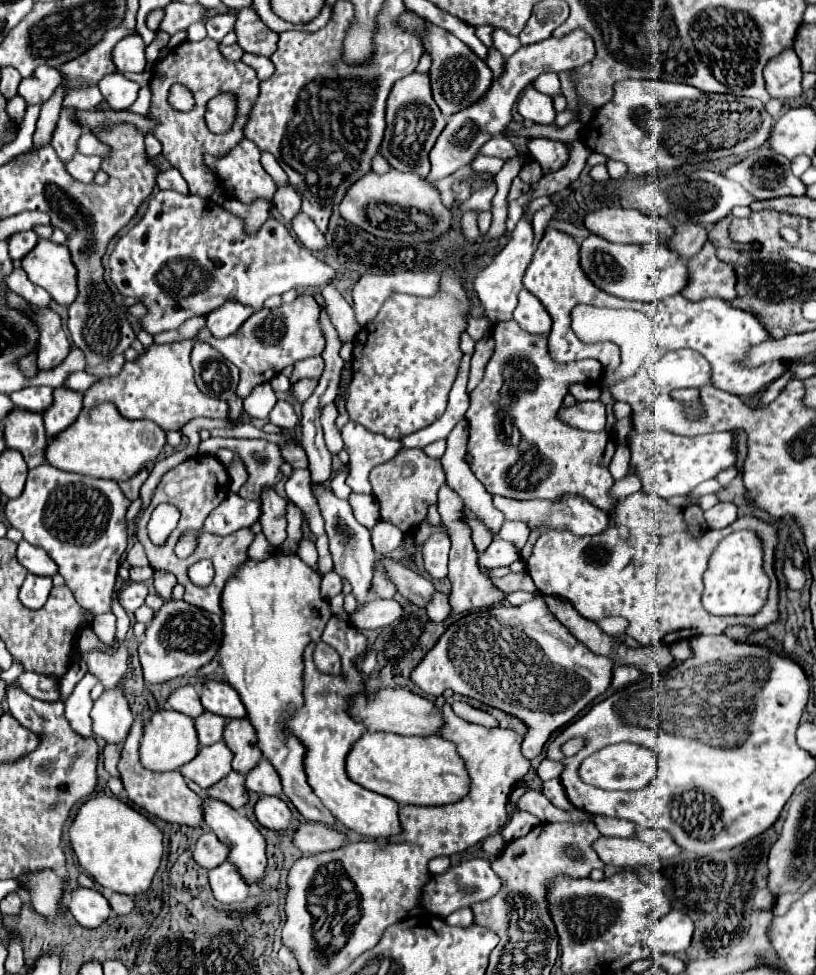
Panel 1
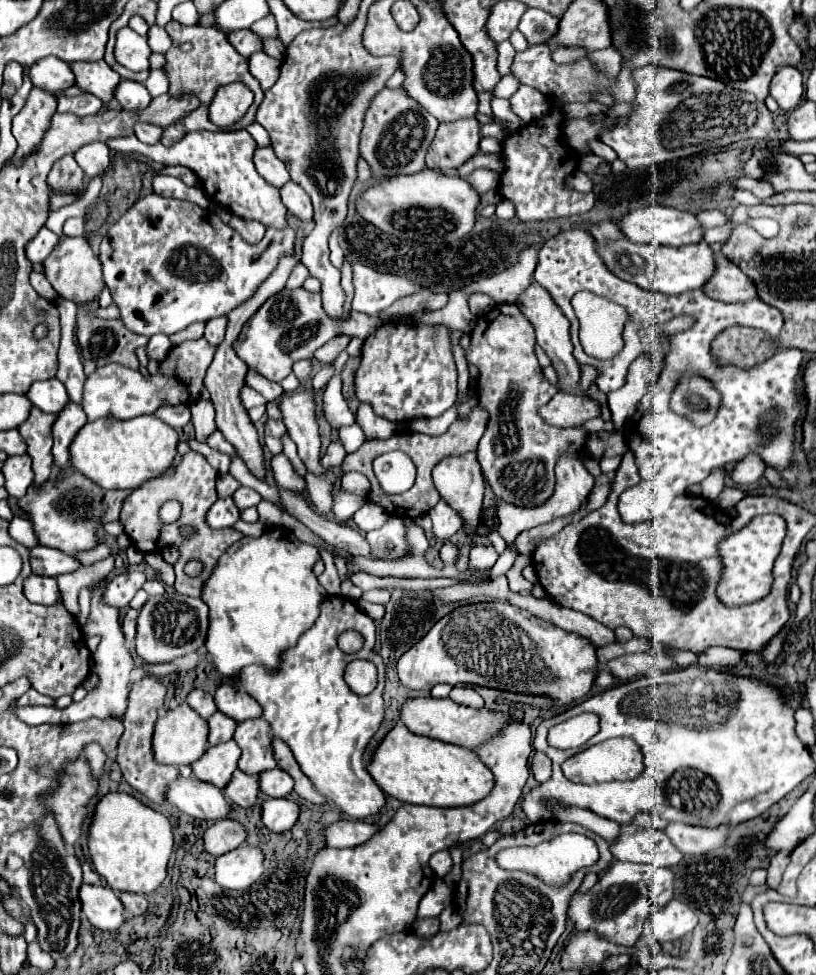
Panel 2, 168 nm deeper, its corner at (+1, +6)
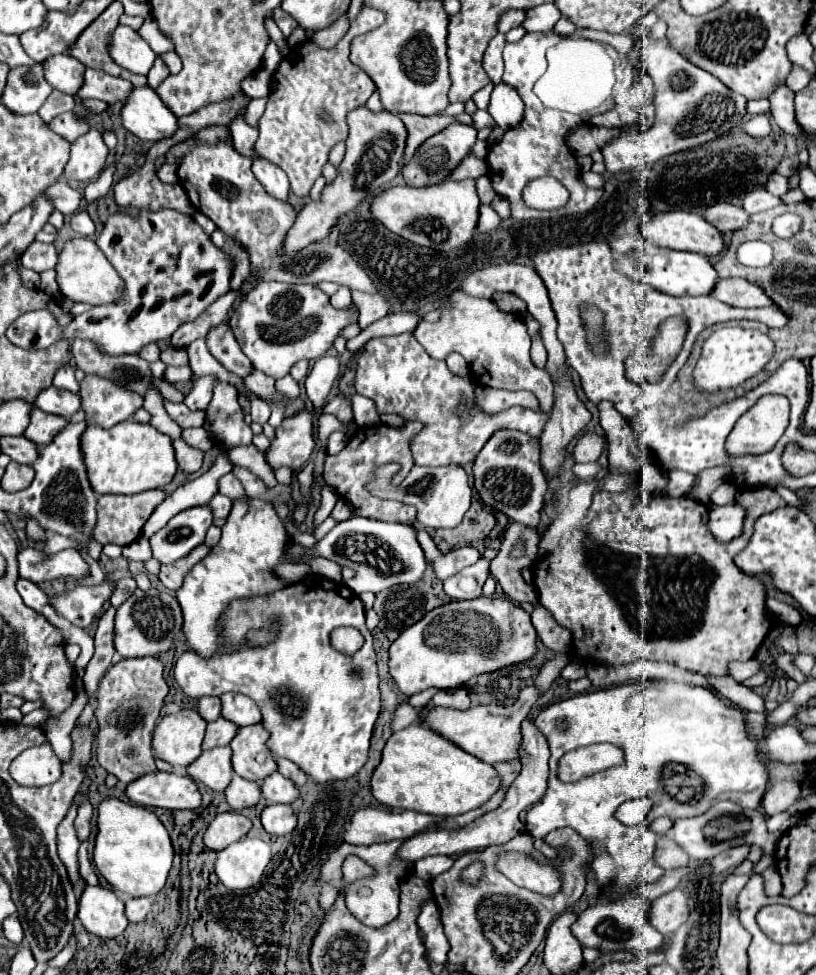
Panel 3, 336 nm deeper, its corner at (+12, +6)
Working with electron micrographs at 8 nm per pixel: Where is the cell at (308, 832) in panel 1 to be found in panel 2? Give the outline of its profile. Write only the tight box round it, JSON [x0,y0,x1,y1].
[325,820,379,848]

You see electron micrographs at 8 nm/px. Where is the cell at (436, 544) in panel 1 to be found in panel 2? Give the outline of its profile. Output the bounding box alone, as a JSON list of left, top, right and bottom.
[429,498,463,542]

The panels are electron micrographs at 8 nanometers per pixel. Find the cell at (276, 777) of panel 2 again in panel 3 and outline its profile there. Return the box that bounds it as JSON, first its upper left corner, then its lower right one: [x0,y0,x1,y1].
[262,772,298,804]

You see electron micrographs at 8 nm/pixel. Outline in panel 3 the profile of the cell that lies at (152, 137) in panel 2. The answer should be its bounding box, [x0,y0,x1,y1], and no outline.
[120,86,176,142]

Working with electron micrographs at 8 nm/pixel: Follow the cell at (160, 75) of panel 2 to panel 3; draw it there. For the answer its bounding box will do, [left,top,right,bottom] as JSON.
[148,58,170,90]

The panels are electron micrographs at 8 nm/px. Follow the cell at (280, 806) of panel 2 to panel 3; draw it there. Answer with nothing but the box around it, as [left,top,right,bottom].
[260,804,296,836]

